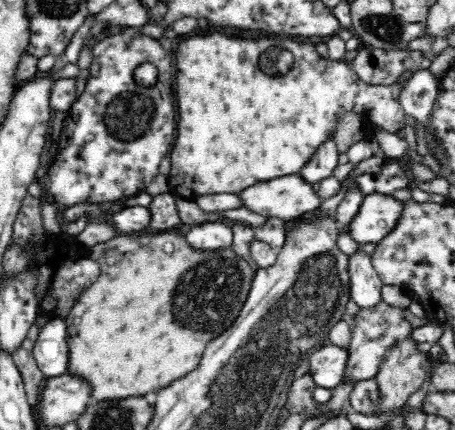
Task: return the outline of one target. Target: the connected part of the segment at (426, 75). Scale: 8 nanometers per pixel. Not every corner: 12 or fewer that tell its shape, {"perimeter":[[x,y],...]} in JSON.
{"perimeter":[[416,71],[400,92],[405,114],[425,127],[438,94],[438,77]]}

